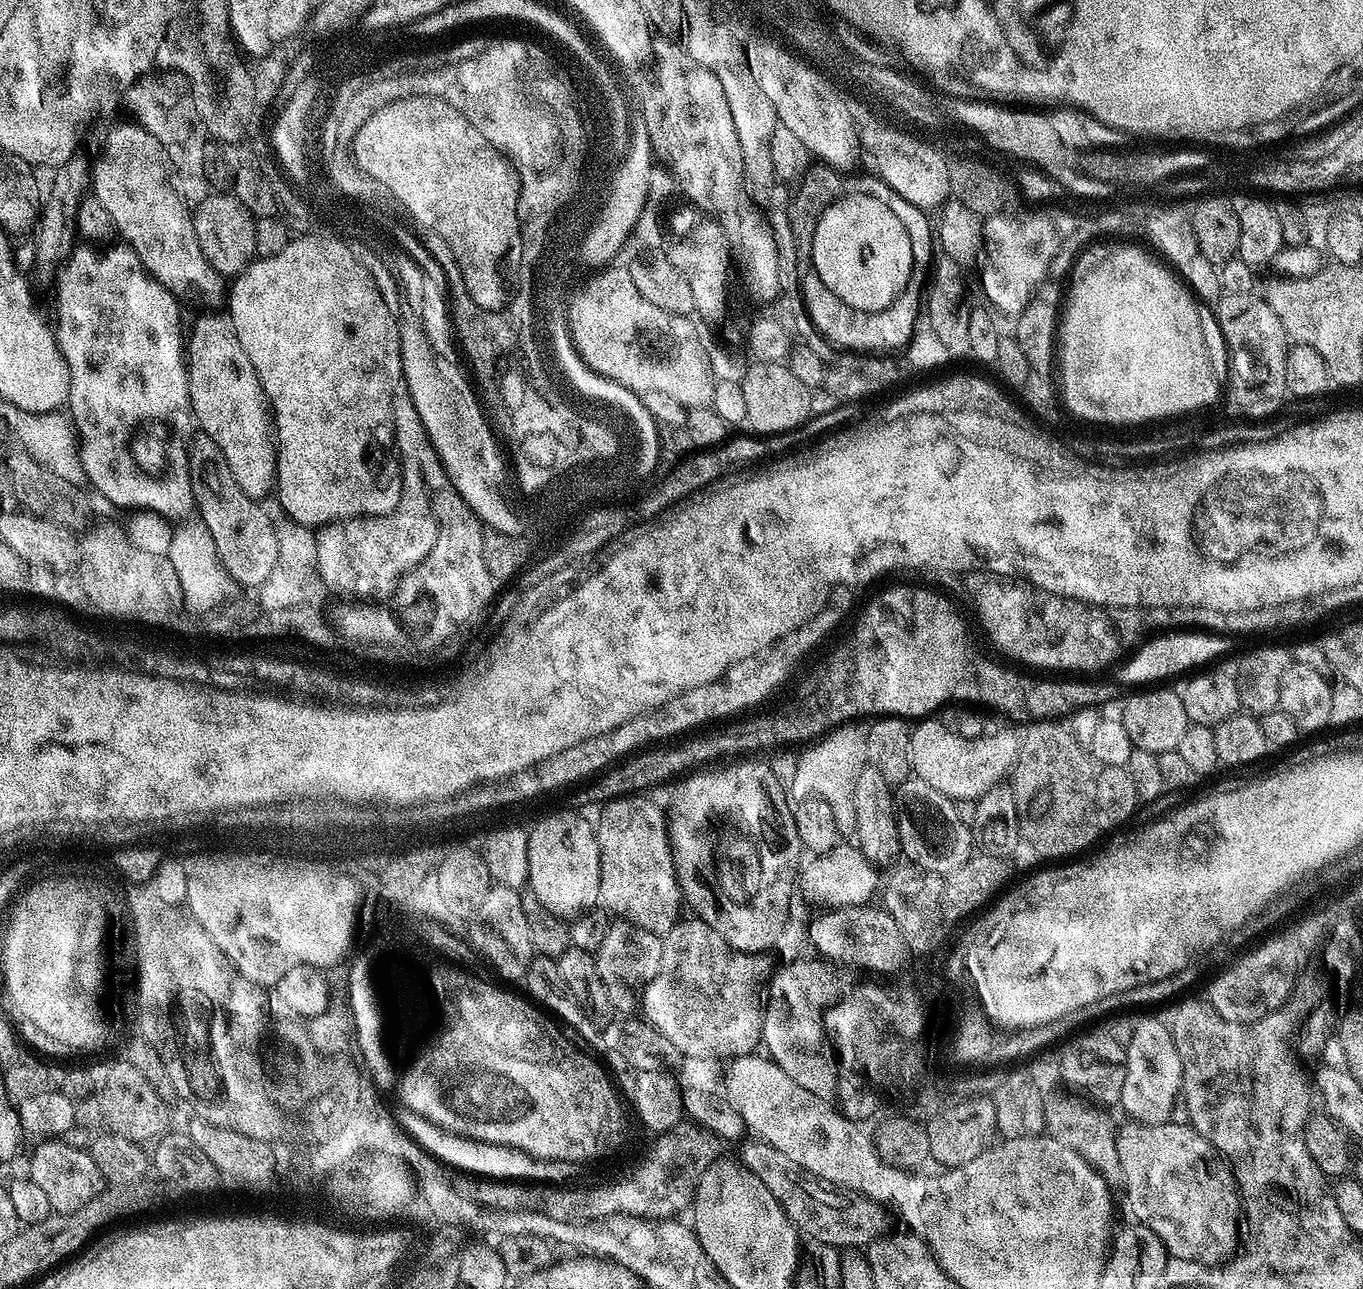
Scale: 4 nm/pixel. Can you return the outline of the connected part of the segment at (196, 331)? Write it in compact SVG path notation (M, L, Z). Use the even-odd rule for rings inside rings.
M200 314L192 324L192 333L186 336L186 363L188 366L188 393L192 403L192 415L199 431L205 432L222 450L226 466L234 476L234 482L249 499L260 502L263 496L273 491L276 482L276 442L274 439L274 421L270 415L268 395L262 382L242 350L232 330L232 322L224 314Z

